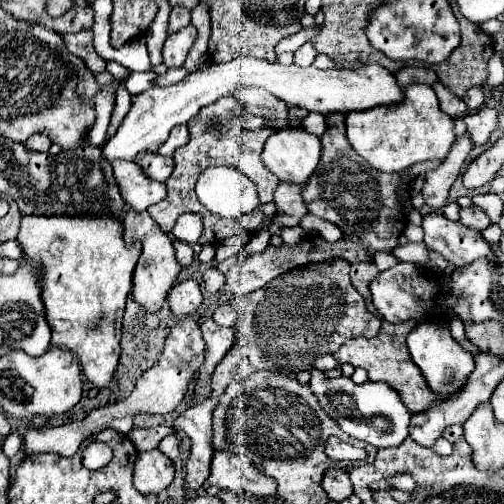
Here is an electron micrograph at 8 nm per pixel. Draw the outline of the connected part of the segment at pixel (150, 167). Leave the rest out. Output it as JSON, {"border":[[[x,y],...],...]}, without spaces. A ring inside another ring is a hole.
{"border":[[[140,153],[140,157],[136,157],[136,165],[140,165],[146,177],[154,181],[166,181],[174,169],[174,159],[160,153]]]}

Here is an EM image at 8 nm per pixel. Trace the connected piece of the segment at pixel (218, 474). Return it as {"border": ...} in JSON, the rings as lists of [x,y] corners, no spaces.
{"border":[[[216,451],[210,465],[208,485],[230,491],[250,491],[254,495],[270,497],[276,491],[276,481],[262,475],[254,465],[244,457],[228,451]]]}

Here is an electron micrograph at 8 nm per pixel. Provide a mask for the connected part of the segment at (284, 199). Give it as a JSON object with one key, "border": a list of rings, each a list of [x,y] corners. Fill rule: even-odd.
{"border":[[[286,181],[278,183],[278,187],[274,191],[274,203],[276,203],[276,209],[280,211],[280,215],[270,225],[272,235],[280,235],[280,225],[294,227],[294,225],[298,225],[302,215],[306,215],[304,199],[300,197],[300,185],[296,185],[296,183],[286,183]]]}

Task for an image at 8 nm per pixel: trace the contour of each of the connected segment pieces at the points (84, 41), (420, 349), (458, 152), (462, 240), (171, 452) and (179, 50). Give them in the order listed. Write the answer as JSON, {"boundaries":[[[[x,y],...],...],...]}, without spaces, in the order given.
{"boundaries":[[[[80,31],[80,33],[74,33],[74,35],[62,35],[62,39],[64,39],[66,49],[70,53],[74,53],[76,57],[80,57],[90,71],[98,73],[98,71],[106,69],[106,61],[94,51],[92,31]]],[[[424,321],[408,335],[408,349],[412,361],[420,367],[428,387],[438,397],[438,401],[446,401],[454,397],[468,381],[468,375],[474,371],[474,357],[460,343],[456,343],[450,335],[450,329],[444,321]]],[[[464,133],[460,139],[456,139],[456,143],[452,145],[444,163],[438,169],[426,173],[428,181],[422,187],[422,197],[428,207],[442,209],[446,205],[448,191],[450,191],[452,183],[456,181],[456,177],[460,175],[470,149],[472,149],[472,139]]],[[[430,213],[424,217],[424,243],[428,249],[438,251],[454,271],[460,271],[476,259],[486,259],[498,265],[492,245],[480,231],[464,227],[460,221],[448,221],[442,213]]],[[[173,432],[162,443],[160,443],[160,447],[158,447],[164,455],[168,455],[172,461],[176,461],[178,459],[178,455],[180,455],[180,451],[178,451],[178,438],[176,434]]],[[[188,25],[184,31],[174,33],[172,37],[168,37],[166,43],[164,43],[164,51],[162,51],[164,65],[168,65],[168,67],[182,67],[188,51],[190,51],[194,39],[196,39],[196,35],[198,35],[196,27]]]]}

